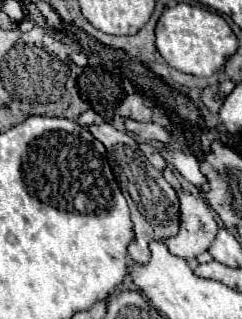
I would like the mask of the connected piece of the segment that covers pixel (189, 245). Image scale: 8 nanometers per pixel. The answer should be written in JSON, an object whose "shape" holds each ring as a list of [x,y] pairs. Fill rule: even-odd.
{"shape":[[[185,188],[177,190],[177,196],[181,204],[179,232],[175,236],[165,238],[165,246],[171,254],[193,260],[211,246],[219,226],[209,206],[201,198],[195,198]]]}

